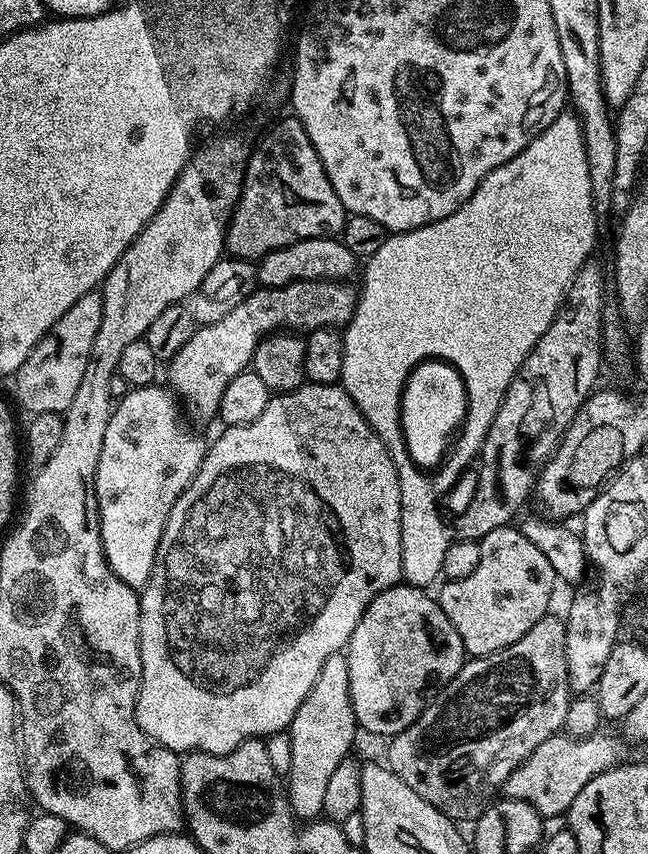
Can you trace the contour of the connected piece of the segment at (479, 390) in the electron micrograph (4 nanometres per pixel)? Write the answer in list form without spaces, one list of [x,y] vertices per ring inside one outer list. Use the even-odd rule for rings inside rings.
[[[565,110],[558,118],[554,118],[554,122],[550,122],[550,126],[546,130],[542,130],[529,142],[526,150],[522,150],[517,156],[510,158],[510,162],[498,166],[498,170],[486,174],[486,178],[476,187],[474,194],[470,194],[470,198],[466,202],[462,202],[462,206],[458,206],[458,210],[454,210],[454,214],[409,232],[391,233],[388,240],[382,242],[378,254],[367,257],[365,264],[368,265],[365,268],[363,265],[362,268],[364,292],[362,288],[352,319],[348,321],[342,332],[344,353],[342,354],[340,384],[346,390],[346,394],[350,394],[354,406],[358,406],[358,410],[364,415],[368,425],[378,434],[378,438],[382,438],[382,446],[386,446],[386,450],[392,455],[392,461],[398,470],[398,482],[402,494],[402,566],[400,574],[403,583],[410,584],[414,588],[427,589],[428,584],[434,583],[433,585],[435,585],[441,579],[442,561],[446,558],[446,550],[450,543],[450,528],[444,525],[444,520],[440,517],[441,509],[433,505],[434,490],[436,487],[449,485],[449,481],[459,481],[464,467],[471,460],[473,463],[477,459],[480,448],[484,445],[486,434],[490,430],[490,422],[494,422],[494,414],[498,410],[510,382],[516,377],[516,371],[520,369],[522,362],[530,354],[530,350],[534,350],[538,338],[542,338],[542,334],[546,334],[550,322],[554,322],[554,314],[560,309],[560,304],[564,300],[564,295],[574,274],[578,274],[578,270],[584,267],[586,261],[591,257],[588,255],[591,254],[592,247],[596,244],[596,223],[598,223],[598,217],[596,211],[592,209],[590,172],[586,166],[586,146],[582,138],[580,120],[571,111]],[[428,352],[440,352],[440,356],[452,356],[452,360],[456,360],[456,364],[460,364],[460,368],[464,368],[464,376],[468,376],[468,389],[472,391],[472,420],[468,420],[468,432],[464,432],[462,439],[457,442],[456,456],[452,456],[451,463],[447,464],[435,483],[421,478],[414,471],[412,464],[404,456],[404,444],[400,444],[400,431],[396,429],[396,395],[400,393],[400,380],[404,380],[404,372],[408,372],[408,364],[412,364],[412,360],[420,360],[420,356],[428,356]]]

